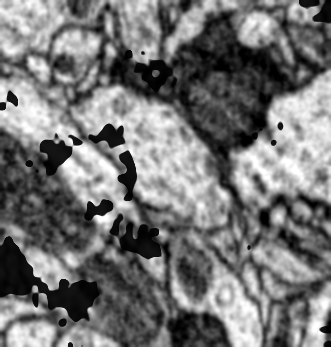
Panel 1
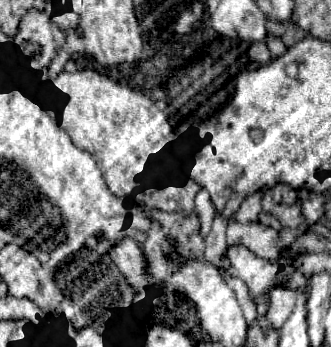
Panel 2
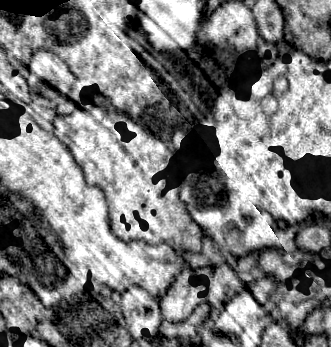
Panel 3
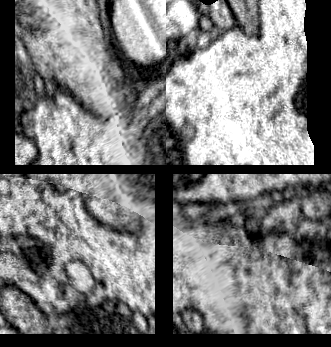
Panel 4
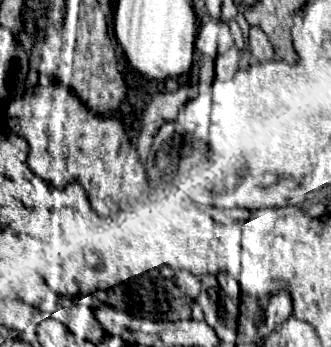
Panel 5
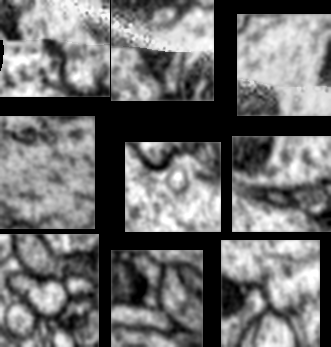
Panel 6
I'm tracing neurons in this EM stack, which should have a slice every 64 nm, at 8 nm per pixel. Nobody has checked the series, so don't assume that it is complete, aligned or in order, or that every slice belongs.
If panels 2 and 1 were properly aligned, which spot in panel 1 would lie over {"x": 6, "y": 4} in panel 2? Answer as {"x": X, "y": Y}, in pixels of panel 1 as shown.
{"x": 38, "y": 24}

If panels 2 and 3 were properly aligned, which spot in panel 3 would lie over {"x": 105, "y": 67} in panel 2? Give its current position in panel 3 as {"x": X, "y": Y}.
{"x": 127, "y": 106}

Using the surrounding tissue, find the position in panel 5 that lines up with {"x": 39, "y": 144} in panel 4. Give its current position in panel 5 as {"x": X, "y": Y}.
{"x": 33, "y": 140}

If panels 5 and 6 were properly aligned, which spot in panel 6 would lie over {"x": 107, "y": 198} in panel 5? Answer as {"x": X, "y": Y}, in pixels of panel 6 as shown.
{"x": 162, "y": 155}

